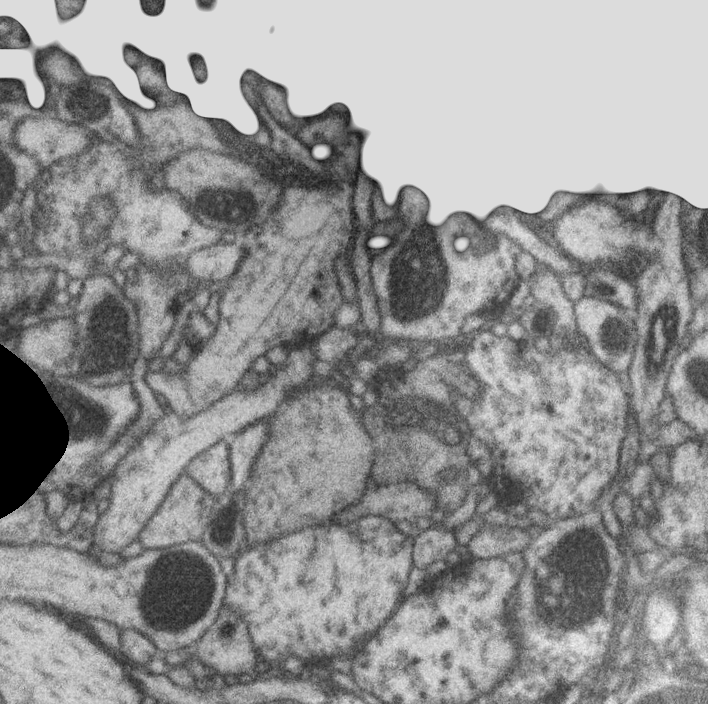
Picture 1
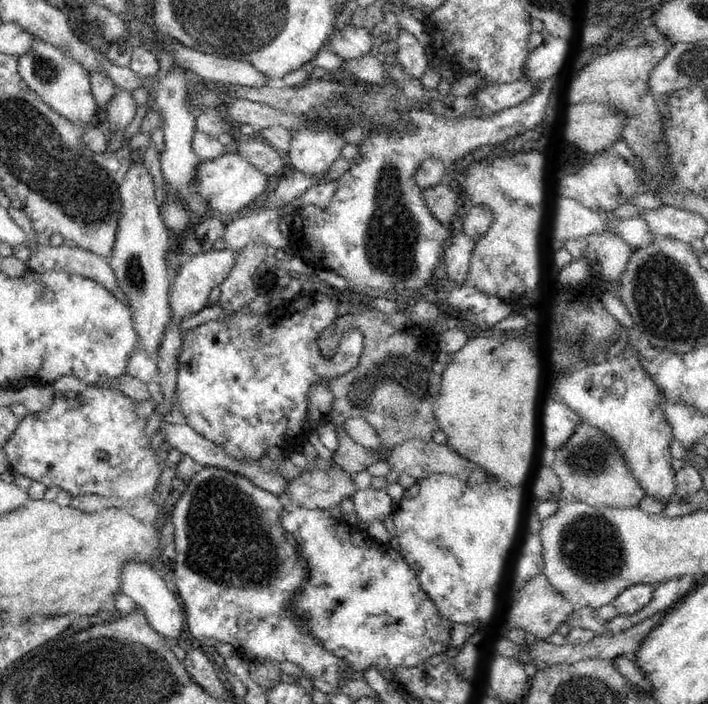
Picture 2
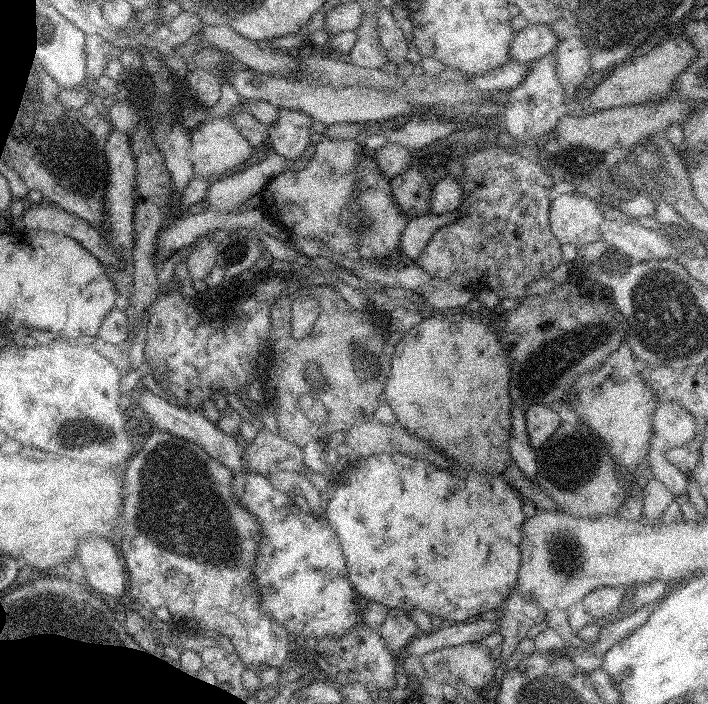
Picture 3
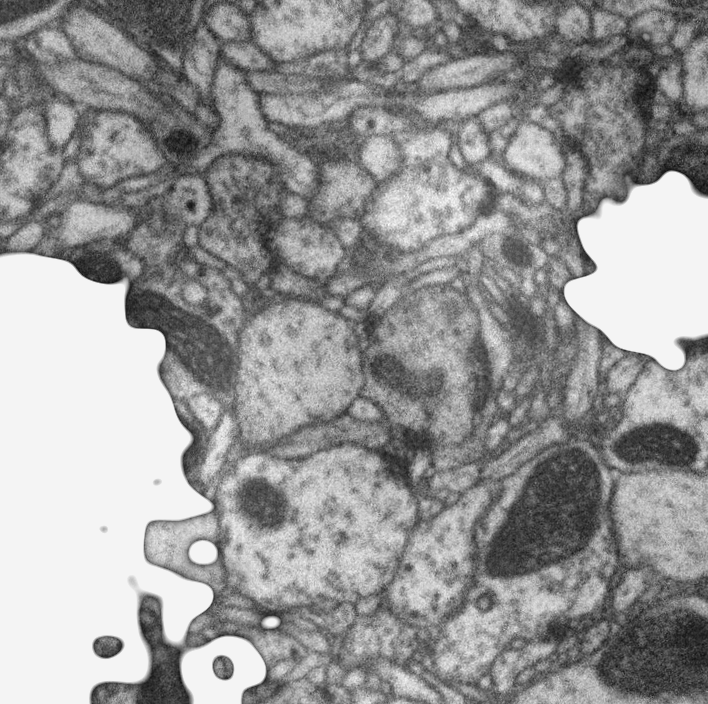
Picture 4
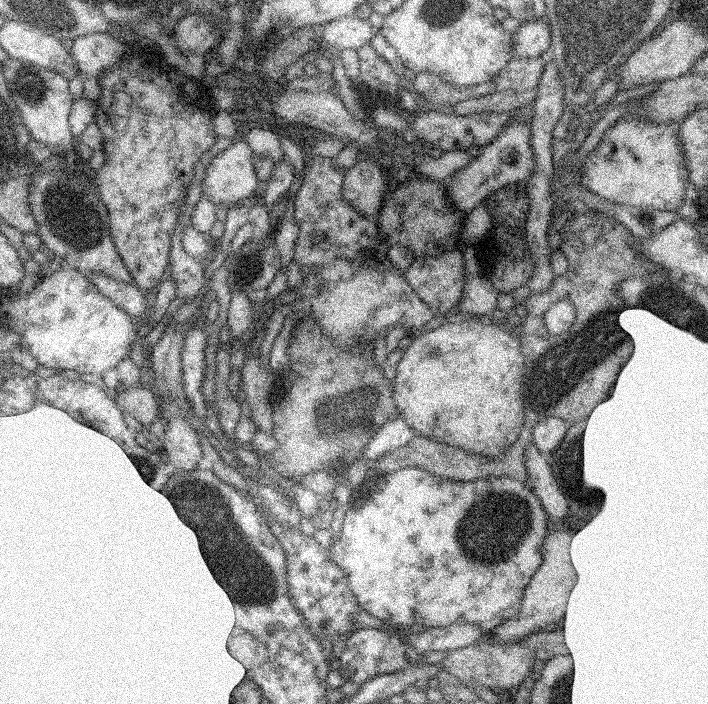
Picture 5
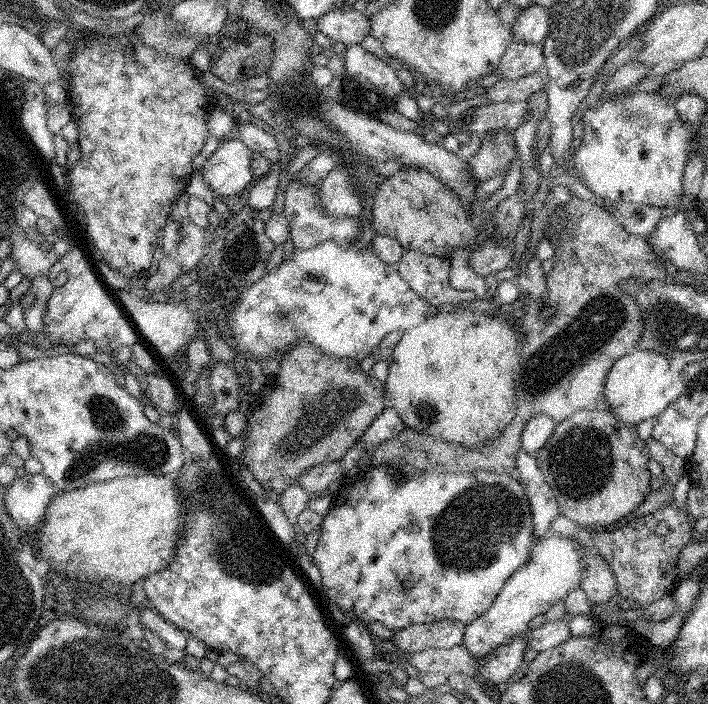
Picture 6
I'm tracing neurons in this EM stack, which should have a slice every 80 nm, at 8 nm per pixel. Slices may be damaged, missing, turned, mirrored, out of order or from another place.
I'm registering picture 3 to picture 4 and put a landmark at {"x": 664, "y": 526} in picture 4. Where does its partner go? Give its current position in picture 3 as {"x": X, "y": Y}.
{"x": 77, "y": 514}

